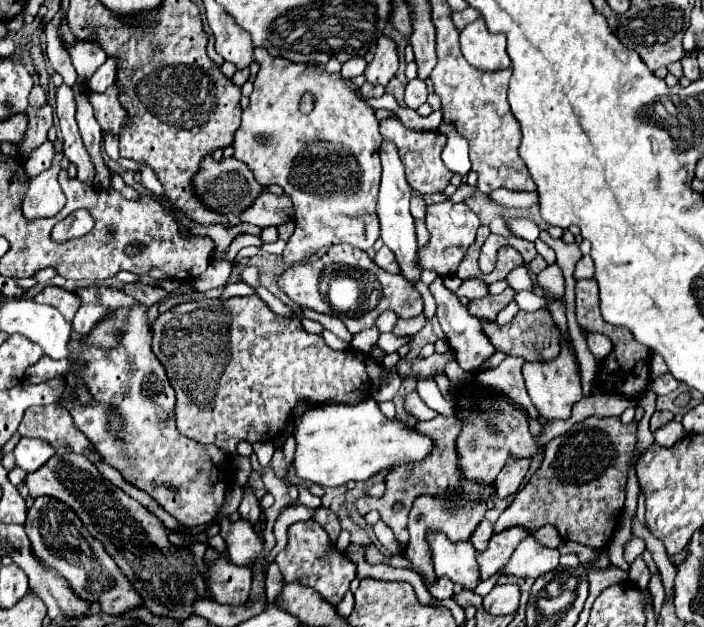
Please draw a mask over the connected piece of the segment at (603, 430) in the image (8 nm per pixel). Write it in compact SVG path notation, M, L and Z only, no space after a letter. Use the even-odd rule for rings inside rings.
M589 417L569 433L549 441L539 471L499 515L493 531L523 527L535 533L549 523L557 527L565 541L577 541L589 547L609 545L625 503L627 467L635 449L635 433L637 425L625 425L621 417Z

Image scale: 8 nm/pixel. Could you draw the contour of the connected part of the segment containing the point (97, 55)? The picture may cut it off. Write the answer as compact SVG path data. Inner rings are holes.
M77 41L75 47L71 47L69 55L77 75L83 79L91 79L95 69L99 69L107 59L105 51L97 43L83 43L83 41Z

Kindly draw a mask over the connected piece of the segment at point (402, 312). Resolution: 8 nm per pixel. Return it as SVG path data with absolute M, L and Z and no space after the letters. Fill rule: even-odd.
M351 245L329 247L327 253L317 259L287 267L287 271L283 271L279 277L279 289L297 305L339 317L351 335L373 327L375 319L385 309L395 311L401 319L411 319L423 313L423 297L417 289L407 287L401 275L393 275L375 267L365 251Z

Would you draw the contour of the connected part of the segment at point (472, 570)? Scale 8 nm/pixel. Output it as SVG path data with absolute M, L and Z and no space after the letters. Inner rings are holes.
M427 531L425 539L431 547L433 567L437 575L447 575L453 583L473 589L479 583L479 565L475 563L475 547L469 541L453 543L441 531Z

